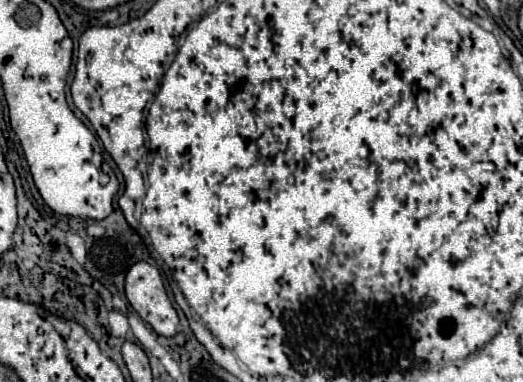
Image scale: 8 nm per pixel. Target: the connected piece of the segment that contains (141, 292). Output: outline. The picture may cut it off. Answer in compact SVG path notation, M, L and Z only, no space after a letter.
M138 261L130 267L126 273L126 299L158 335L176 335L178 313L166 295L156 267L146 261Z

